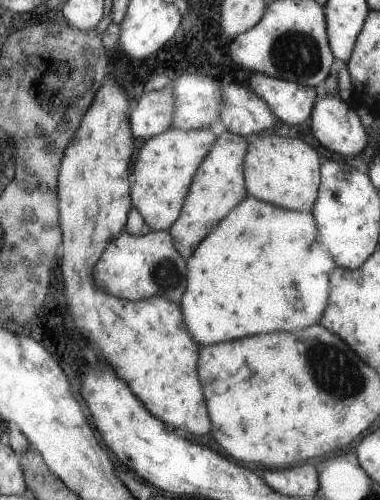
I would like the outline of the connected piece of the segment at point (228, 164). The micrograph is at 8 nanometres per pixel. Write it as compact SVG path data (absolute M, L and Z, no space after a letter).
M220 129L212 151L205 156L197 168L184 202L182 214L168 230L172 234L176 248L186 261L192 258L201 240L219 226L221 220L233 208L246 199L248 190L245 190L244 159L247 158L245 150L248 150L247 140L243 136Z

